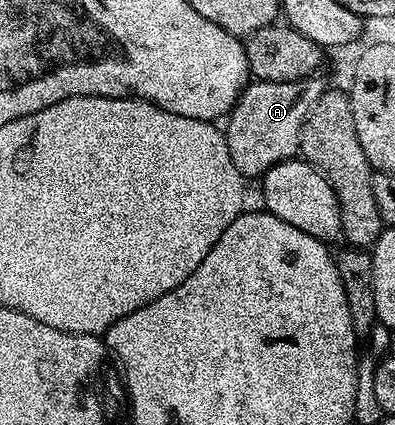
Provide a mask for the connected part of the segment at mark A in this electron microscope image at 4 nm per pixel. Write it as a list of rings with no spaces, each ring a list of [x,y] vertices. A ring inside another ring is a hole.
[[[319,78],[294,80],[291,84],[268,80],[248,83],[225,120],[229,158],[233,158],[233,166],[237,166],[242,176],[261,178],[273,166],[300,155],[299,135],[303,119],[324,88],[325,84]]]

